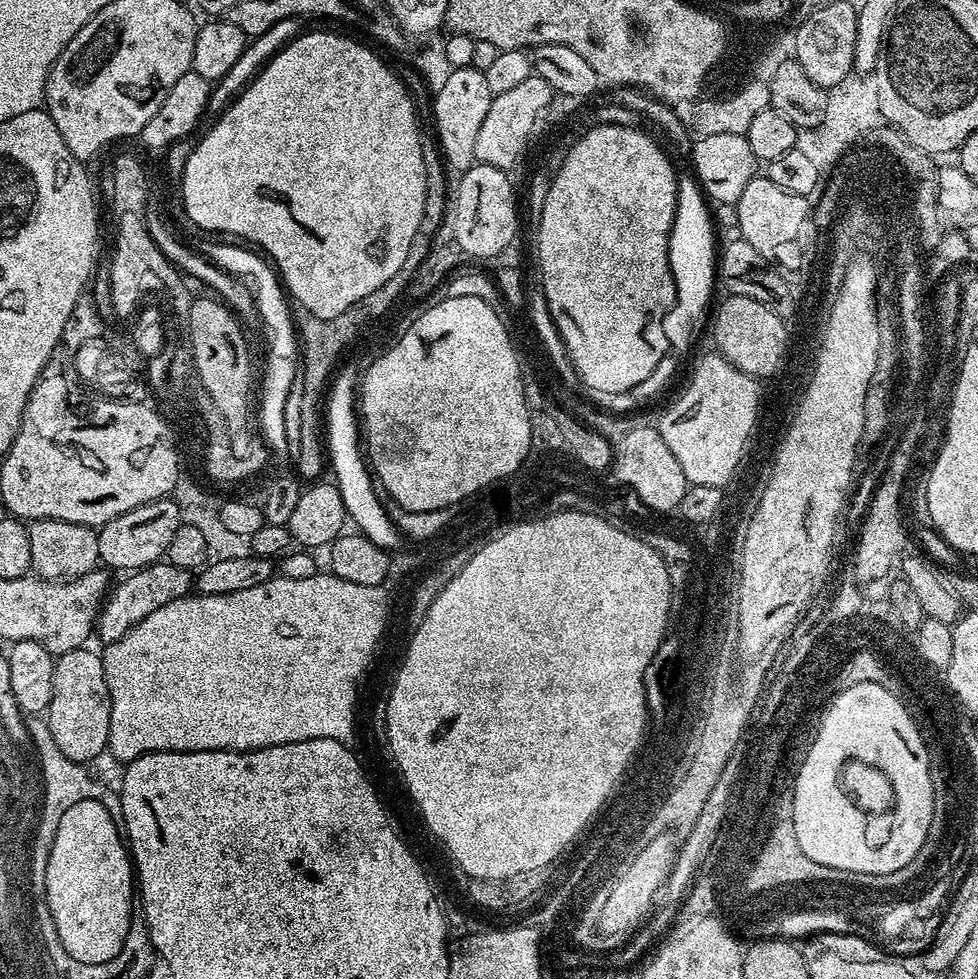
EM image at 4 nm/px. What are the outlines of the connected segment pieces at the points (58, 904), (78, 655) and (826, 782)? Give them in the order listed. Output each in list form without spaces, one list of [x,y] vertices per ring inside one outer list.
[[[82,806],[77,810],[73,809],[69,816],[64,816],[64,825],[62,830],[56,835],[56,848],[52,848],[52,864],[48,864],[48,885],[44,888],[48,892],[45,900],[52,900],[52,912],[56,912],[56,929],[58,938],[65,947],[66,953],[71,958],[76,958],[78,962],[87,962],[87,960],[105,960],[116,955],[116,948],[120,948],[120,940],[124,940],[124,924],[128,924],[128,887],[134,883],[134,865],[131,859],[126,858],[126,848],[123,843],[116,844],[116,834],[118,828],[114,822],[106,822],[104,808],[98,806]]]
[[[88,646],[75,648],[55,657],[54,694],[50,698],[46,713],[50,734],[53,735],[59,750],[62,750],[66,758],[83,766],[89,763],[87,760],[96,760],[100,755],[105,755],[110,734],[110,686],[106,686],[104,657],[99,651],[91,652],[90,649]]]
[[[849,684],[843,690],[838,691],[833,695],[832,699],[828,701],[832,710],[827,712],[824,720],[824,728],[818,730],[818,739],[814,746],[810,746],[810,755],[808,755],[808,765],[800,771],[800,783],[796,785],[793,793],[794,802],[794,834],[798,834],[798,846],[802,846],[802,854],[806,854],[806,858],[810,858],[814,862],[821,863],[822,866],[833,867],[837,870],[858,870],[863,874],[889,874],[890,870],[902,870],[902,866],[906,866],[906,862],[910,862],[910,858],[914,858],[914,854],[918,854],[922,844],[926,842],[927,831],[930,830],[931,814],[934,813],[934,788],[932,787],[928,778],[928,768],[926,766],[926,746],[920,737],[919,731],[916,728],[911,714],[904,708],[902,702],[895,697],[890,690],[884,689],[882,686],[874,684]]]

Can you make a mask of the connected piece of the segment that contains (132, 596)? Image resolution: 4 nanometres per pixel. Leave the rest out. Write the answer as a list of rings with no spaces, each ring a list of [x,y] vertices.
[[[157,562],[148,564],[145,568],[138,568],[135,572],[129,572],[123,578],[111,585],[110,591],[104,597],[99,613],[96,617],[95,635],[104,639],[105,645],[113,644],[115,640],[120,640],[146,614],[154,614],[161,606],[166,606],[166,602],[174,602],[178,598],[189,595],[194,588],[194,576],[191,571],[182,566],[174,566],[167,562]]]

